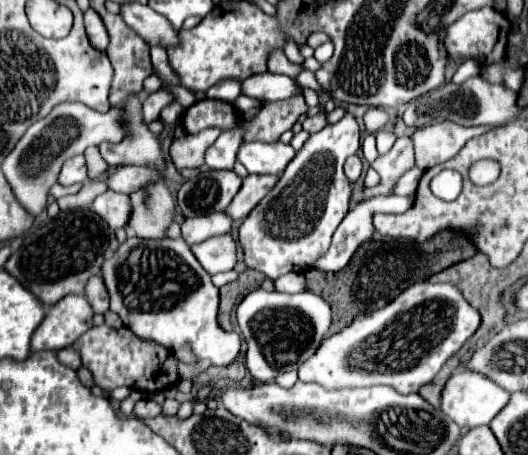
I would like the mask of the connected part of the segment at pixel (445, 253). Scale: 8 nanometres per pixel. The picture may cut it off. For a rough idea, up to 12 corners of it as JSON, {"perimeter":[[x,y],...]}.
{"perimeter":[[441,231],[363,245],[337,273],[307,271],[333,335],[413,283],[473,255]]}

